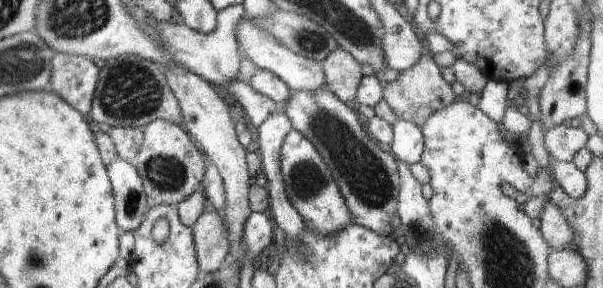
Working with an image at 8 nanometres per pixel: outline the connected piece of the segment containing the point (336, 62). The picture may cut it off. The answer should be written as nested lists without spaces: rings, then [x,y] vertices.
[[[337,47],[321,62],[321,68],[326,74],[327,90],[343,104],[352,103],[363,78],[360,62],[348,50]]]

